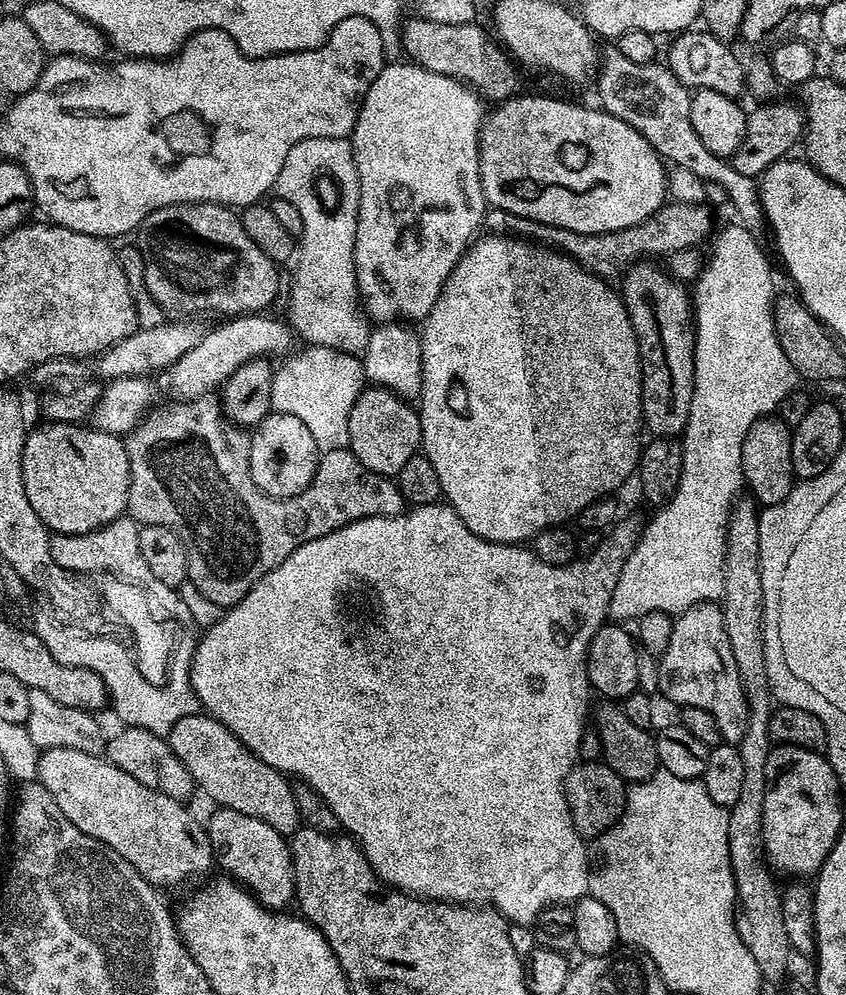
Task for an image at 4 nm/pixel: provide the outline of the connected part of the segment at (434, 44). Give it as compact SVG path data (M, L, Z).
M405 19L402 24L402 52L408 55L405 57L411 63L419 64L434 74L461 80L488 102L503 102L517 91L515 88L520 84L521 75L518 65L489 29L487 32L479 28L476 22L462 26L442 26L438 22L411 19Z

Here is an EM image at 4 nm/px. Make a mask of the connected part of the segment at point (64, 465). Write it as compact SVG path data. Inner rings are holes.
M40 422L24 437L22 482L49 533L81 536L121 519L128 507L130 462L121 437L76 422Z

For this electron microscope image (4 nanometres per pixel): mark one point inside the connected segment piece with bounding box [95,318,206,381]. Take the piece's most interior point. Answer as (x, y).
(144, 352)

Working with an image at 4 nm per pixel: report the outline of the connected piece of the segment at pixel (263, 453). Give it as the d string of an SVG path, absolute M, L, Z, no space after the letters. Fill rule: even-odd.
M269 412L261 424L257 424L248 442L250 474L258 486L268 496L290 498L302 494L316 473L318 449L314 434L310 434L301 420L294 414Z

